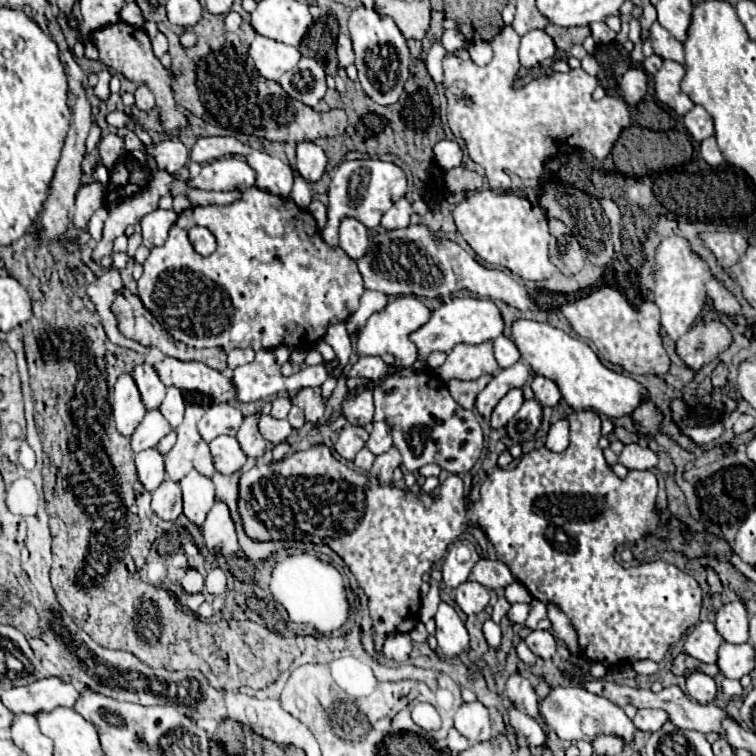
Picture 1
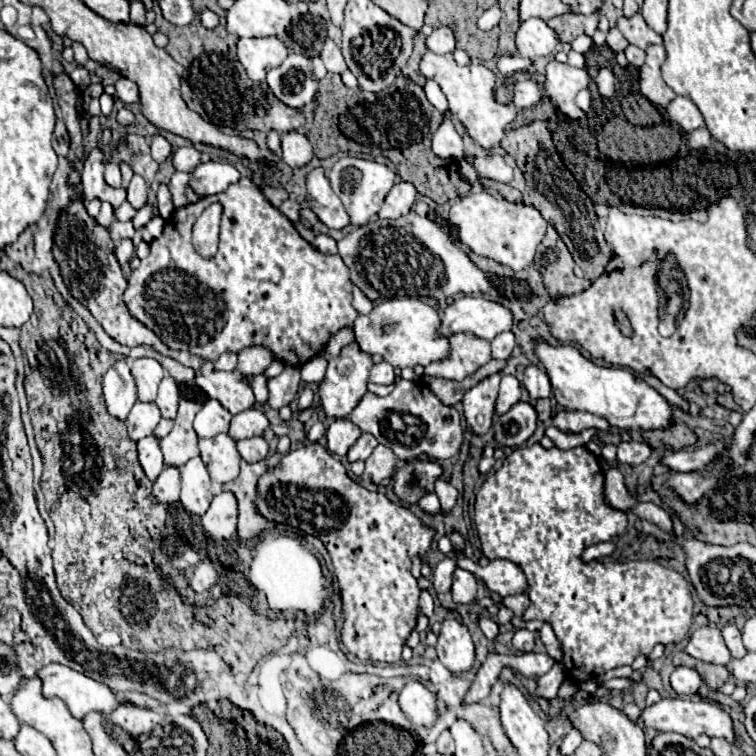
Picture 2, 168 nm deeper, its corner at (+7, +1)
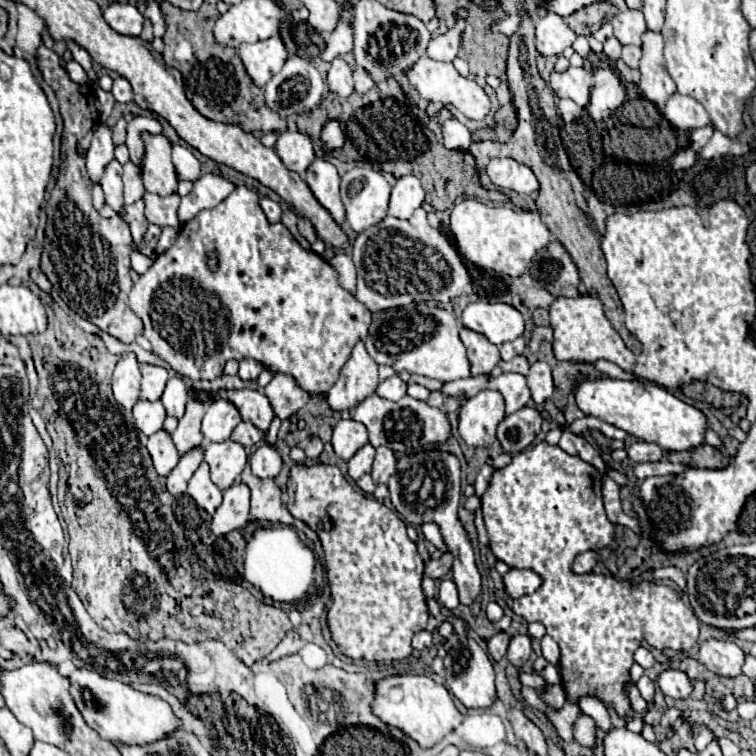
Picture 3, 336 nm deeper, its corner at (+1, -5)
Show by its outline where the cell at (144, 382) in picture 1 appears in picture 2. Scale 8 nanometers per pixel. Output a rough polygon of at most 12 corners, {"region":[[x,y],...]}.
{"region":[[153,358],[129,360],[141,402],[153,402],[163,368]]}

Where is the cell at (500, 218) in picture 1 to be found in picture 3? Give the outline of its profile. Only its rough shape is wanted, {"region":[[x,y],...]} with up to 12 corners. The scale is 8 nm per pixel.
{"region":[[463,200],[449,224],[475,266],[521,276],[551,240],[537,212]]}

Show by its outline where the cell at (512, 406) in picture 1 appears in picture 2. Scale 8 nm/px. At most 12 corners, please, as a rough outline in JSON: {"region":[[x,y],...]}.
{"region":[[503,376],[497,414],[505,414],[521,398],[515,376]]}

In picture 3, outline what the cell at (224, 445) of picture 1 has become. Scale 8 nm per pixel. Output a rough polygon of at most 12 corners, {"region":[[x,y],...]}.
{"region":[[241,444],[205,448],[211,480],[221,490],[239,482],[247,464]]}

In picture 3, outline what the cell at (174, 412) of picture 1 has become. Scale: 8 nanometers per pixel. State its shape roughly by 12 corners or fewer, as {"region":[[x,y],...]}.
{"region":[[179,376],[169,378],[161,402],[181,418],[190,394]]}

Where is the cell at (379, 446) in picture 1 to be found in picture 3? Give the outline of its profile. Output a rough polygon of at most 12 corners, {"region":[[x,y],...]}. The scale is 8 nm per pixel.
{"region":[[365,446],[347,462],[353,480],[371,472],[375,448]]}

